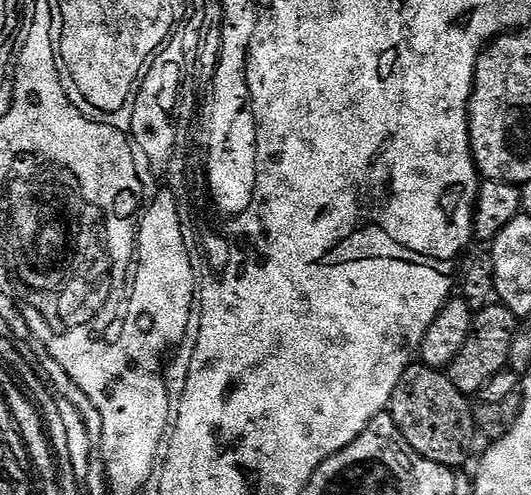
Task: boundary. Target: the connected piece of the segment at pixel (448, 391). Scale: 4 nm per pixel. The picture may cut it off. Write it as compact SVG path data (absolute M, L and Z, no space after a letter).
M412 363L393 391L389 412L412 451L438 465L456 467L466 463L477 438L475 409L467 401L468 394L457 391L446 372Z

